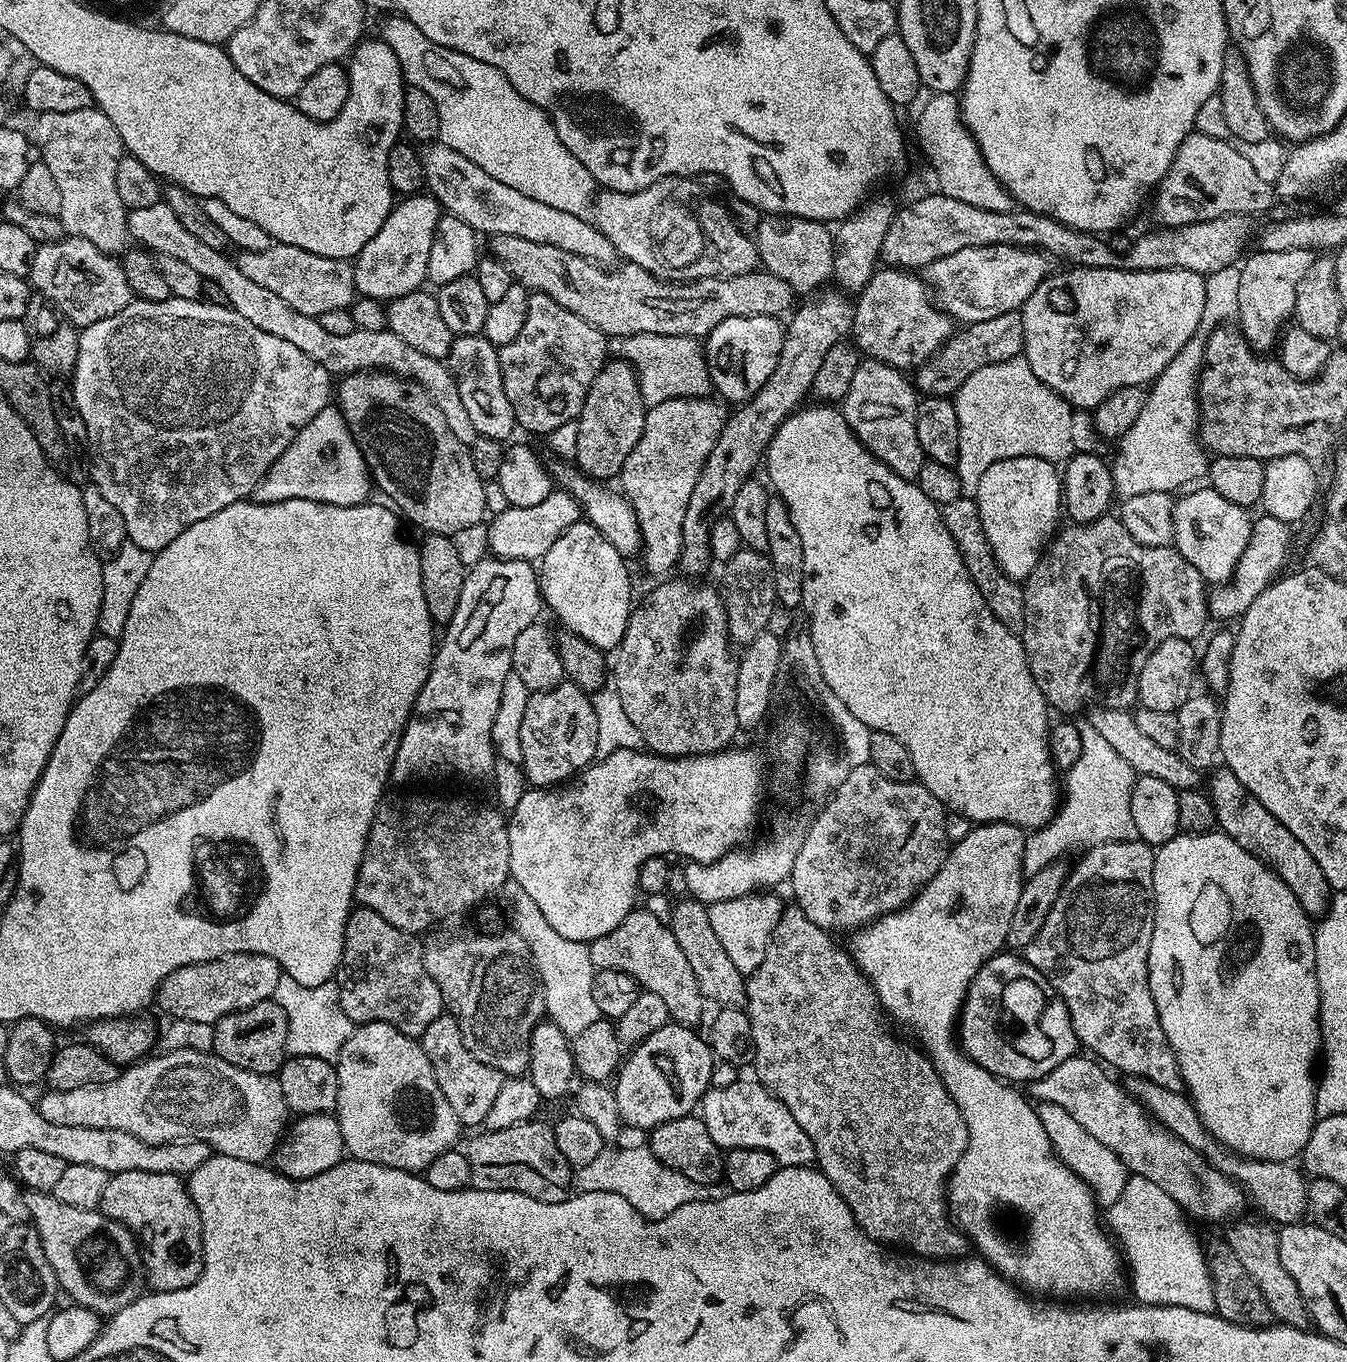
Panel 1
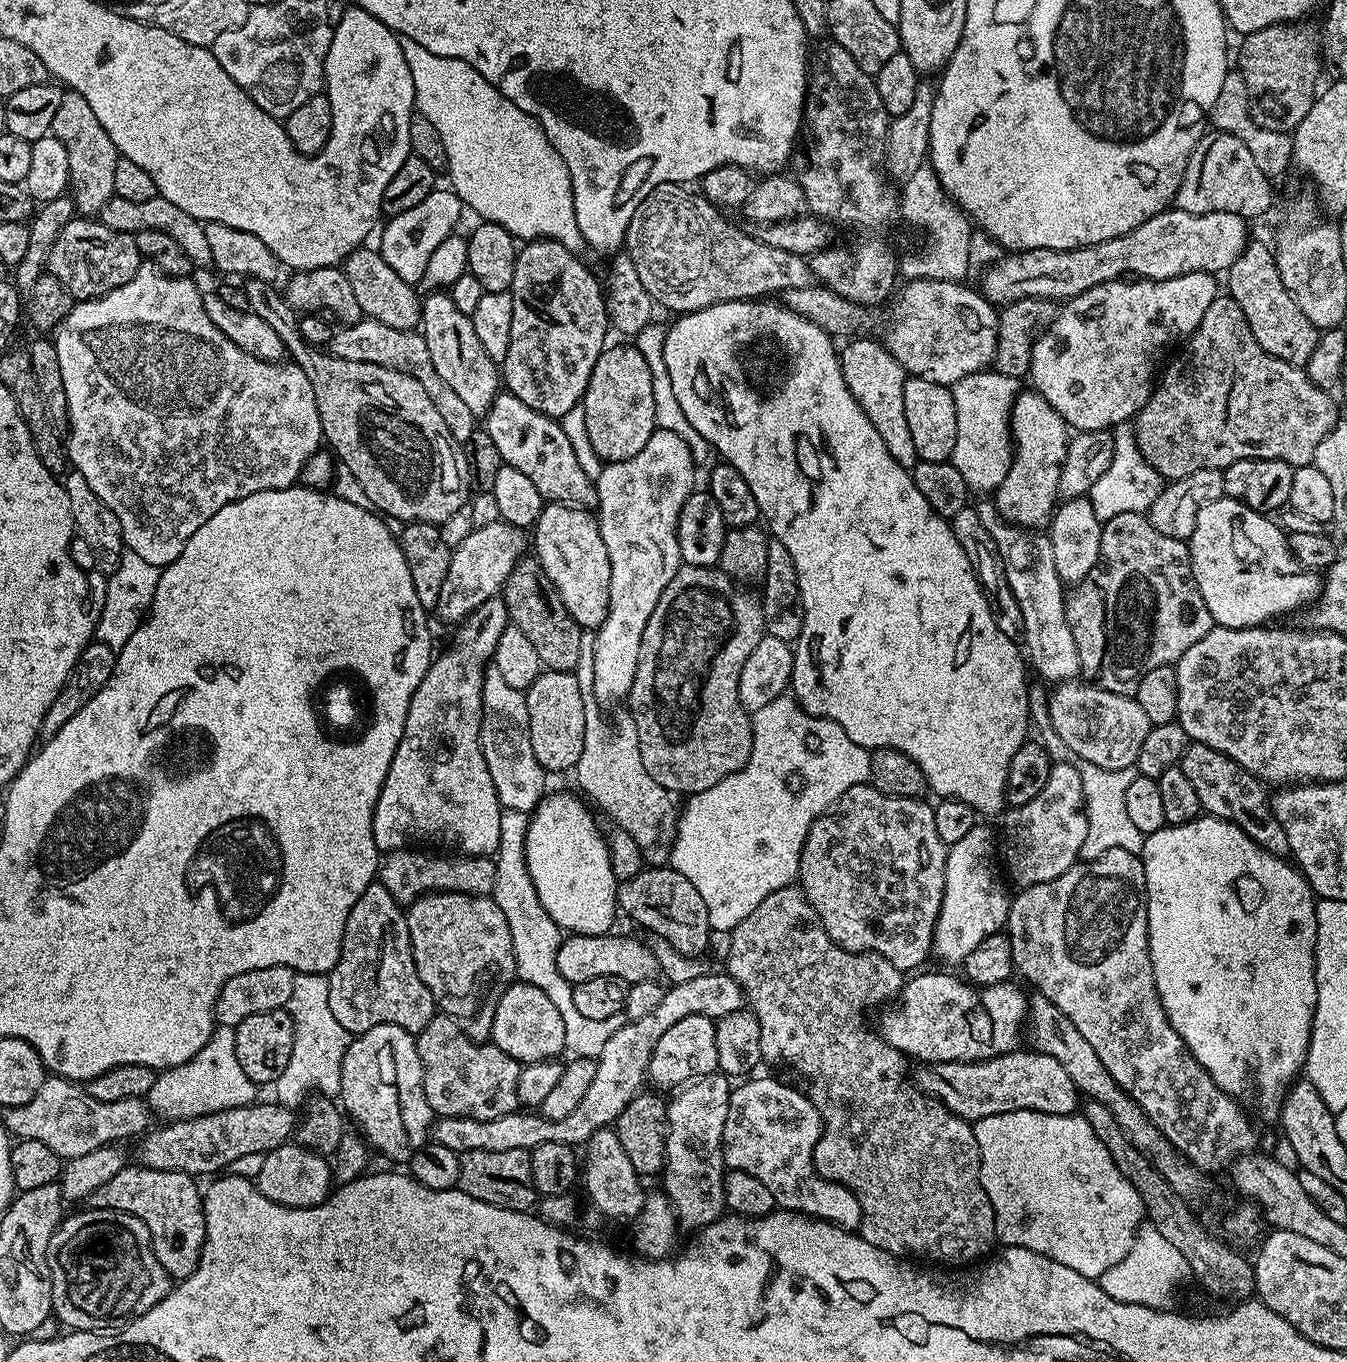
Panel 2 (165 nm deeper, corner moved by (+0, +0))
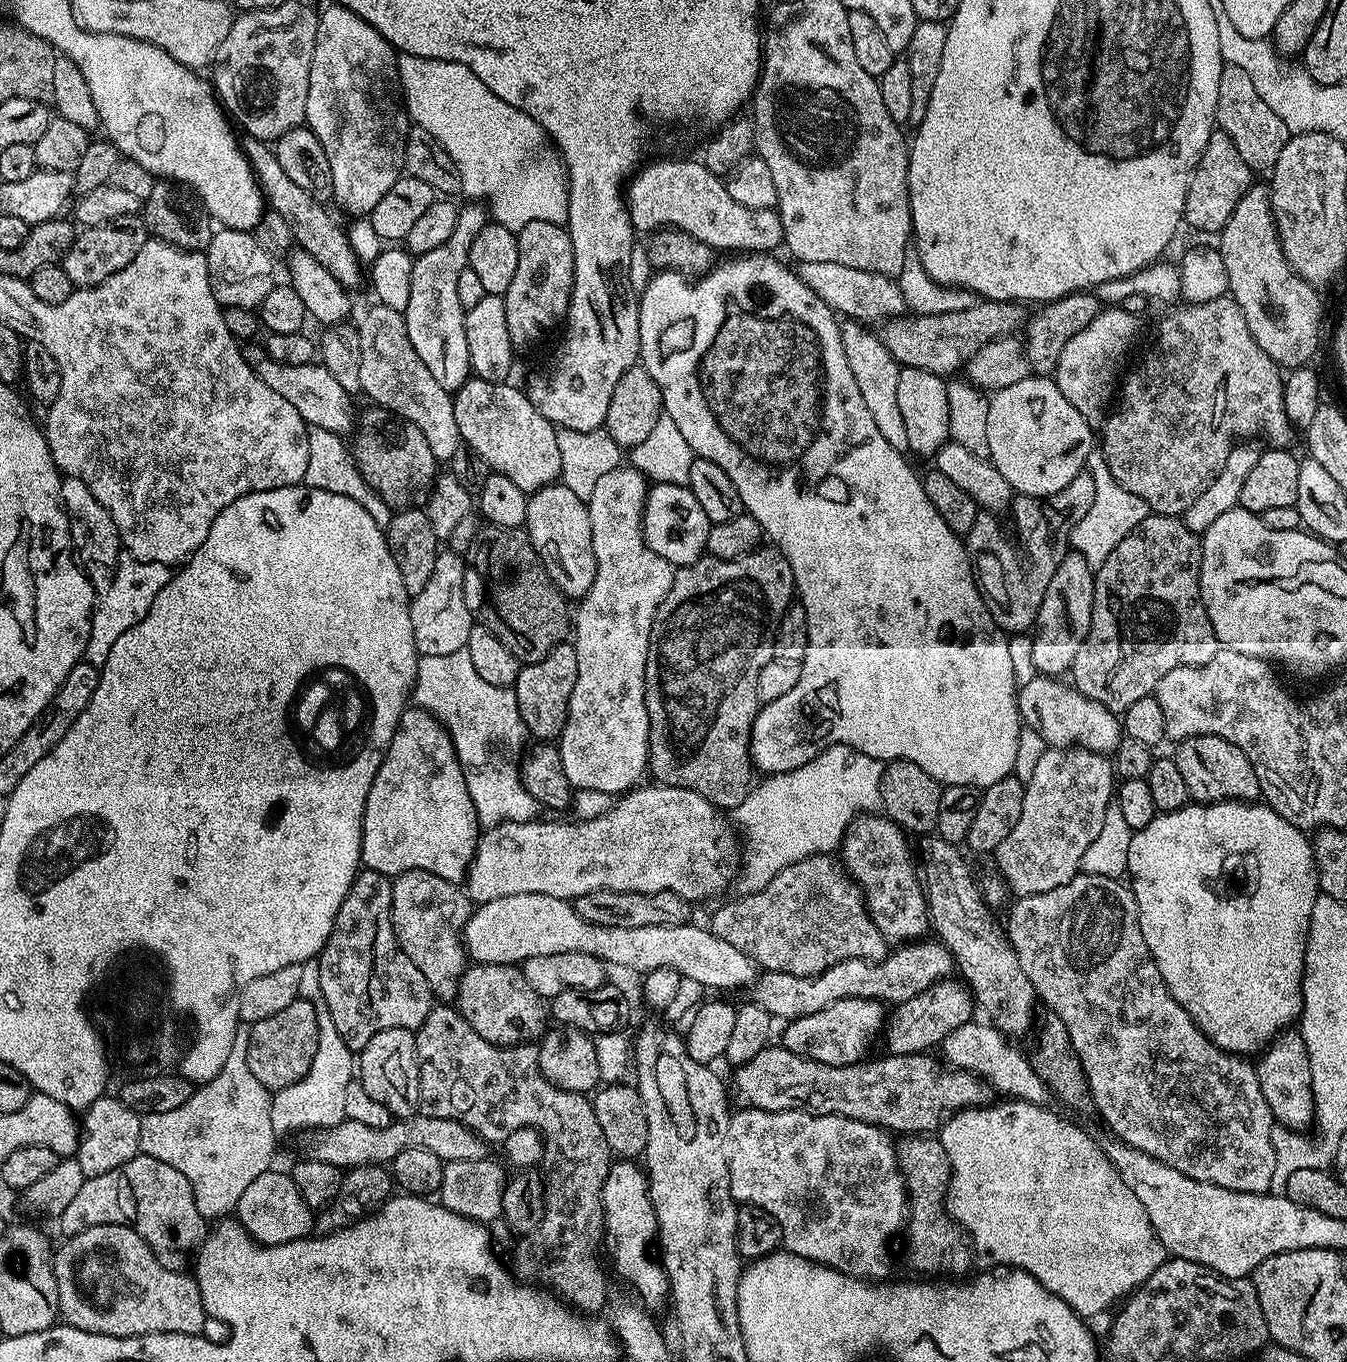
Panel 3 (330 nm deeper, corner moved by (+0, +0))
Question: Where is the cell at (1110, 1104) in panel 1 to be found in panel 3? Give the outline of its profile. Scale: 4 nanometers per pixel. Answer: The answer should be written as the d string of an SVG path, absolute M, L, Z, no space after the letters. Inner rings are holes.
M769 1046L762 1050L762 1054L735 1069L736 1077L731 1084L734 1100L740 1108L845 1116L877 1124L879 1128L899 1134L936 1134L955 1112L993 1103L992 1087L981 1076L951 1067L937 1057L936 1061L932 1054L886 1054L882 1058L868 1058L859 1064L846 1066L826 1066L822 1062L790 1054L790 1050L782 1046Z

